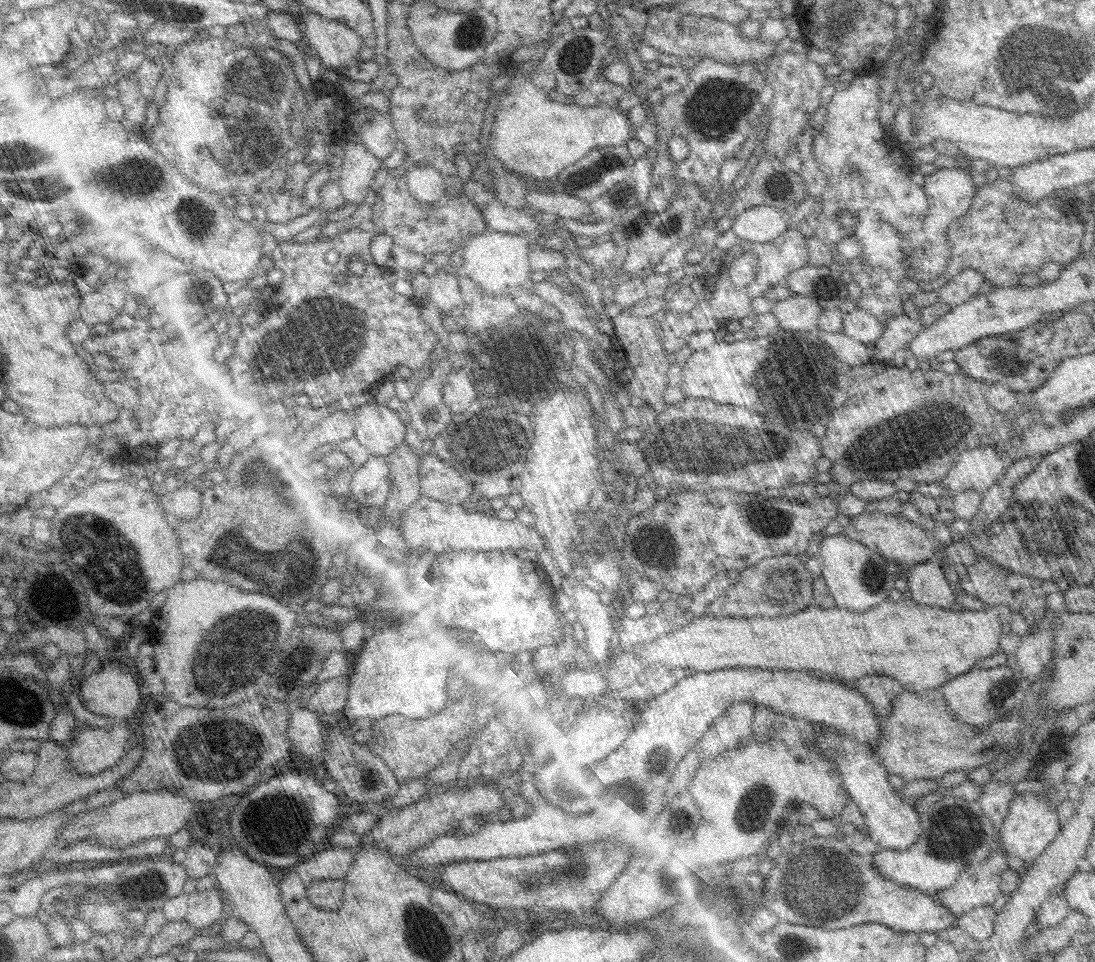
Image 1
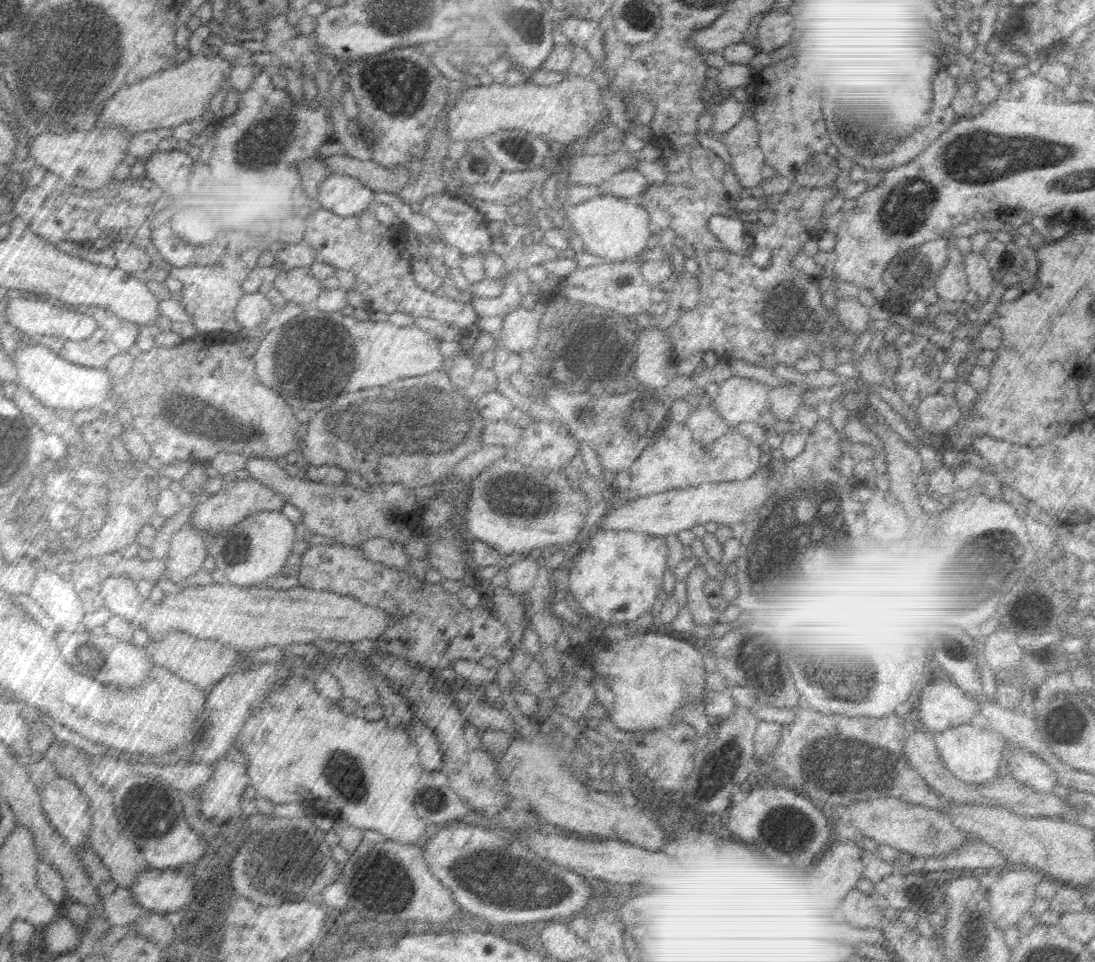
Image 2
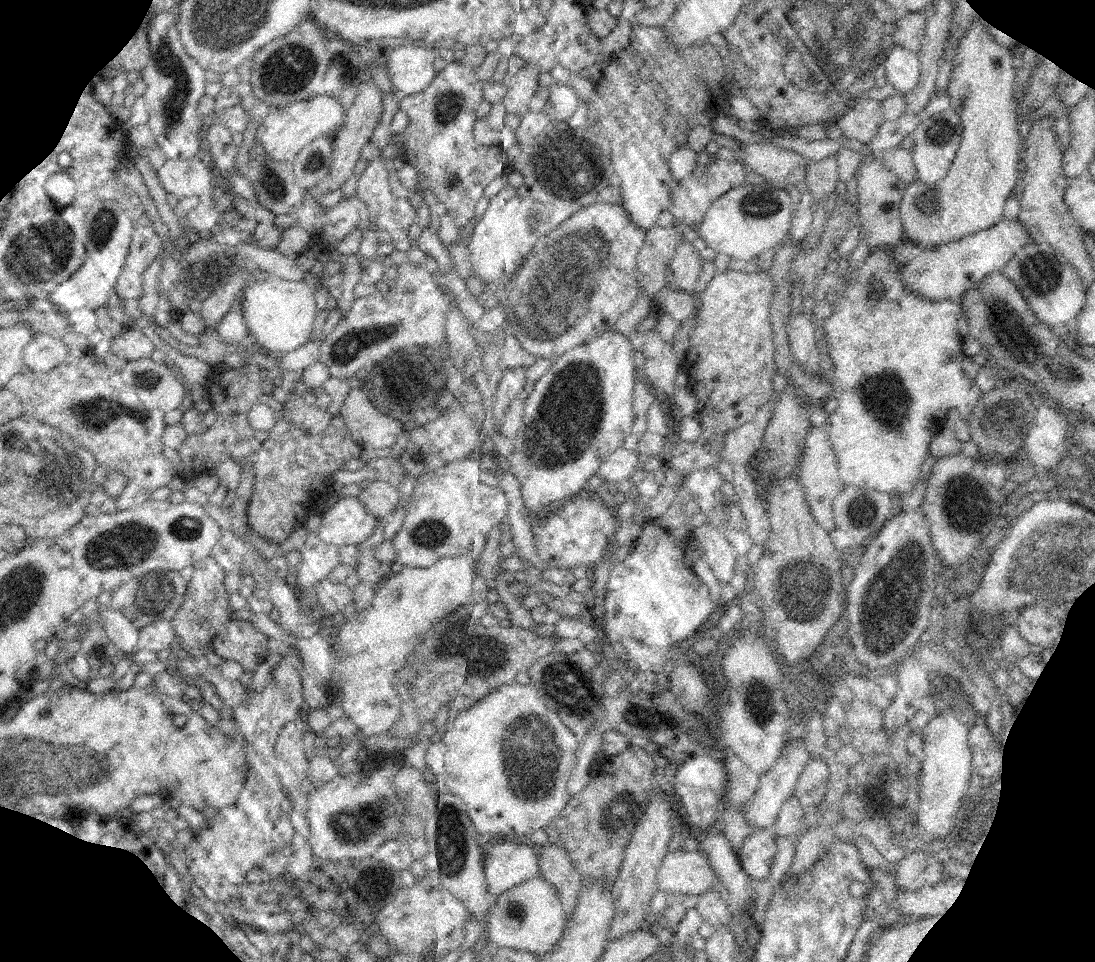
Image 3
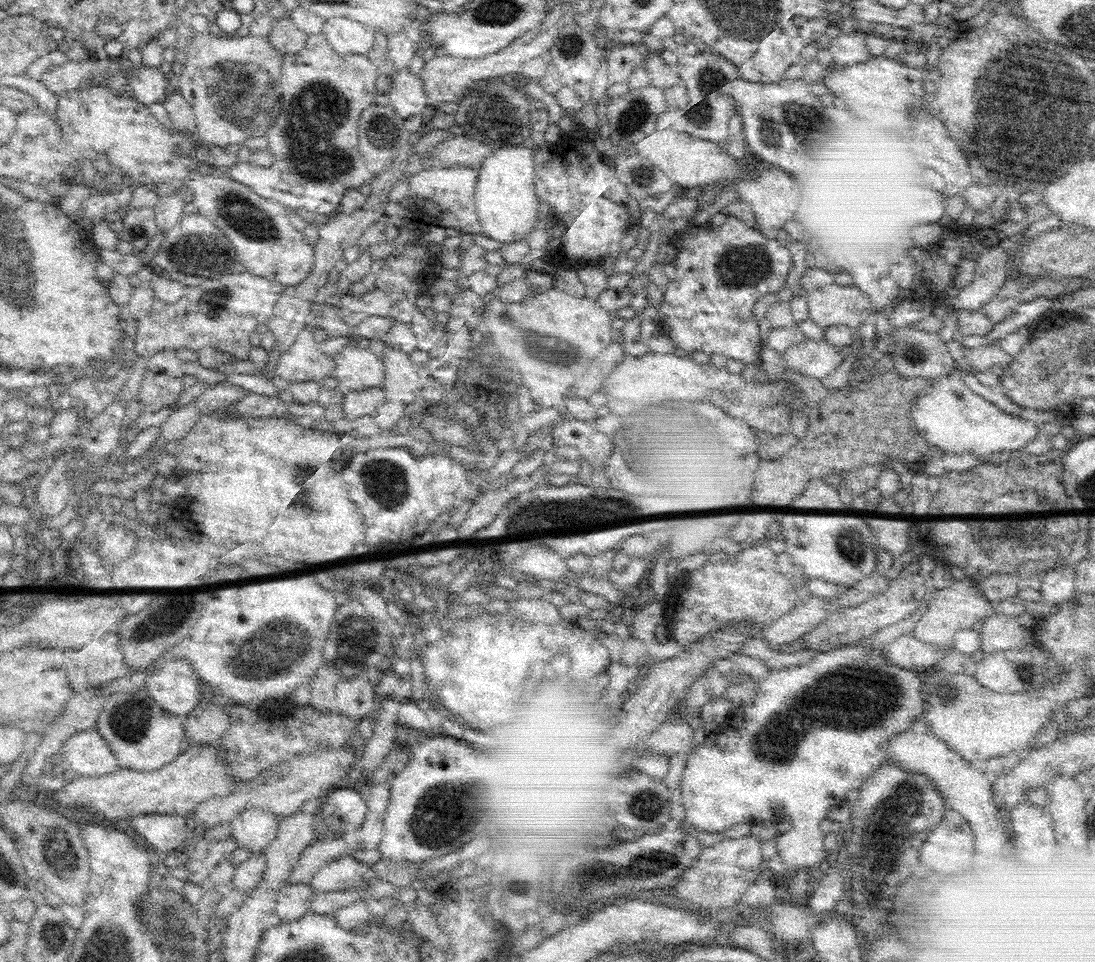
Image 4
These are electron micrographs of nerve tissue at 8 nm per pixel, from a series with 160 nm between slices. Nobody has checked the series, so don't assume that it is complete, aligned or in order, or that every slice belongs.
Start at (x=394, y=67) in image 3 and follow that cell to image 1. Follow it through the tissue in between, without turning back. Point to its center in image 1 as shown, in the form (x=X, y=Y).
(x=764, y=223)

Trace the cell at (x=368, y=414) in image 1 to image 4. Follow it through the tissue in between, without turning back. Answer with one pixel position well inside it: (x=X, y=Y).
(x=355, y=367)

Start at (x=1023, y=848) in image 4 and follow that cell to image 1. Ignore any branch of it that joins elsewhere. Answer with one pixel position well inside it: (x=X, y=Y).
(x=1031, y=824)

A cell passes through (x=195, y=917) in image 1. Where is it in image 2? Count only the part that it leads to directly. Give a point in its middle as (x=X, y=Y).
(x=859, y=910)

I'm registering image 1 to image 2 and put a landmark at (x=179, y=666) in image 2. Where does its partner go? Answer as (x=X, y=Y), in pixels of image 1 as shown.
(x=931, y=683)

